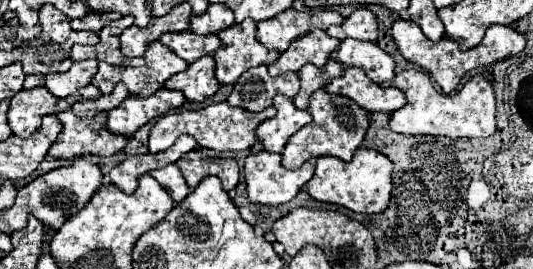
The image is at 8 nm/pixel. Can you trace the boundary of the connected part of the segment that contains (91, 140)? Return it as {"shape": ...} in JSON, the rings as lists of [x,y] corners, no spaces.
{"shape":[[[68,109],[58,113],[58,119],[64,131],[48,151],[54,159],[72,161],[82,155],[114,155],[128,143],[124,135],[114,135],[106,129],[106,113],[92,119],[80,119]]]}

